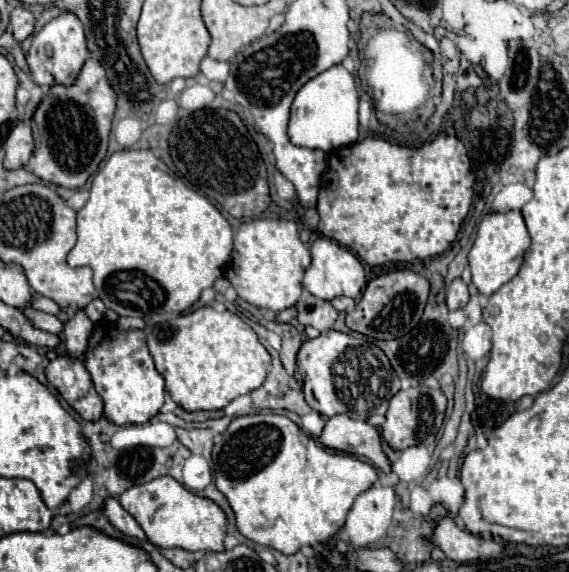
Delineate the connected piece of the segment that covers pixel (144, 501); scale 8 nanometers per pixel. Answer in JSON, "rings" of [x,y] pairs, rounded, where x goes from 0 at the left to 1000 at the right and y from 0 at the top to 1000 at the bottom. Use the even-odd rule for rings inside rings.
{"rings":[[[283,832],[283,836],[272,836],[258,846],[234,850],[209,867],[209,878],[244,913],[244,920],[258,934],[258,944],[265,951],[279,955],[279,958],[322,958],[322,962],[336,962],[336,965],[392,965],[395,962],[392,958],[392,944],[399,937],[399,902],[395,902],[395,895],[374,874],[339,864],[336,857],[322,853],[301,832]]]}

